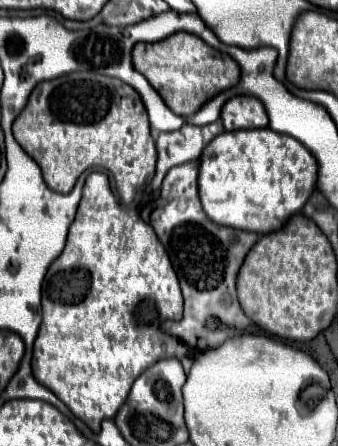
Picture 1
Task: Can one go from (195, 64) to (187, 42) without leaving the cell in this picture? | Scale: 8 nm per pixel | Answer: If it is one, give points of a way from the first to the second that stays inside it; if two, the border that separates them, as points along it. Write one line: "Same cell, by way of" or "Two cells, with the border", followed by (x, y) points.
Same cell, by way of (191, 65)

